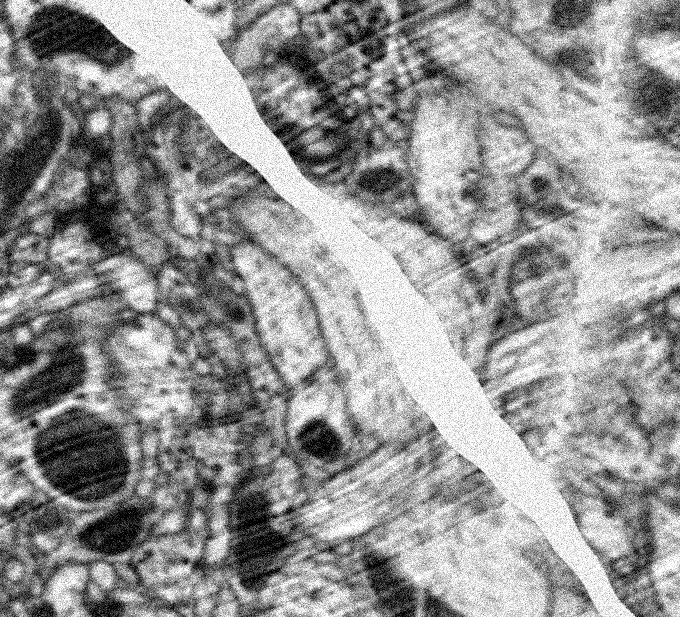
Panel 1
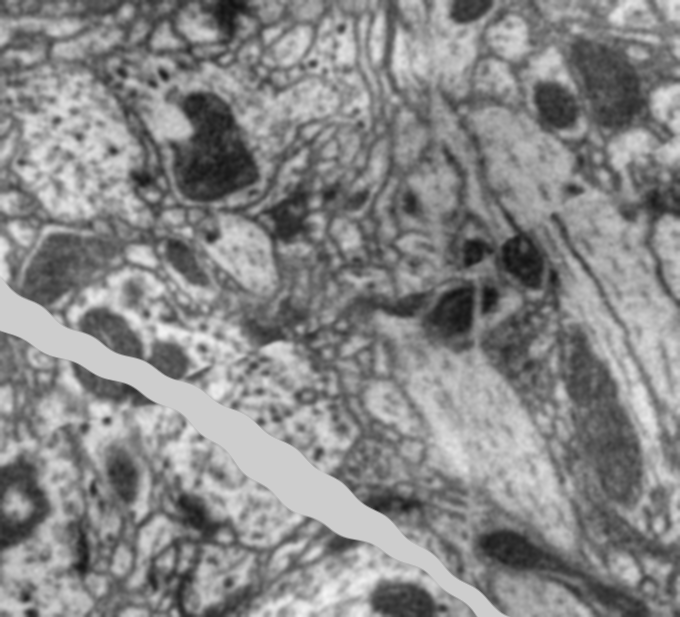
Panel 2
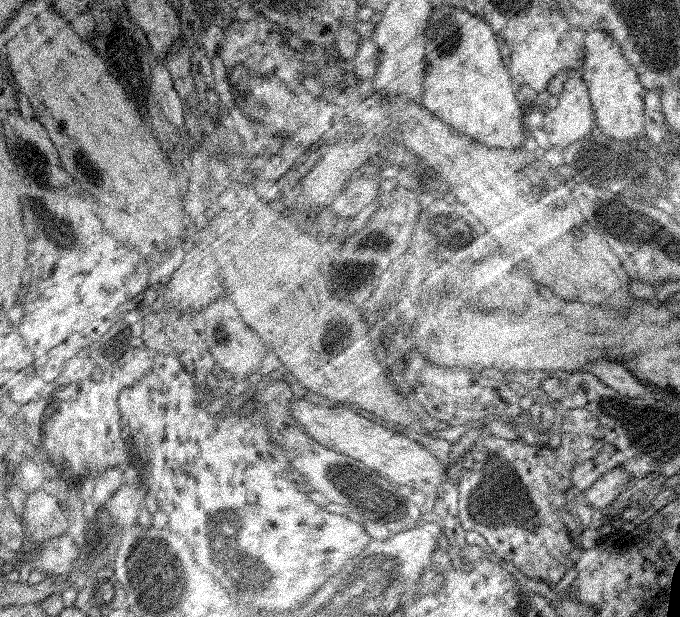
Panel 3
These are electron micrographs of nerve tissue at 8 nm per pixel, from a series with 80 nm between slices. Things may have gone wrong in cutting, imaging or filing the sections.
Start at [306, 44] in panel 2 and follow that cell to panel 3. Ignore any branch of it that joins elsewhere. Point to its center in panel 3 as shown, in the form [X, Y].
[603, 491]

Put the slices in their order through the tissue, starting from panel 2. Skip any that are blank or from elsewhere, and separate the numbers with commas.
2, 3, 1

